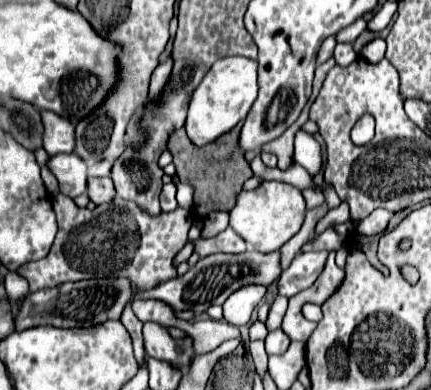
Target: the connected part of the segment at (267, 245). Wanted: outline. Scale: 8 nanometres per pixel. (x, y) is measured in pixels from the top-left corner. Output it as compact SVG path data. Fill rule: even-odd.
M266 180L254 190L240 190L236 204L230 210L230 228L242 236L242 240L258 252L280 250L302 226L304 222L304 198L302 192L286 182Z

